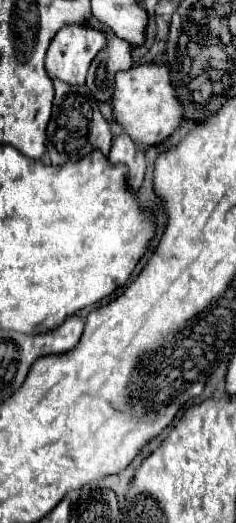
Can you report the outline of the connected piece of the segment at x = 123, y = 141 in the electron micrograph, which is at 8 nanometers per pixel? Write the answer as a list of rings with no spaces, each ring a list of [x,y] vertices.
[[[118,134],[112,142],[112,150],[110,150],[110,156],[108,156],[114,164],[122,162],[130,168],[130,188],[132,190],[138,190],[142,180],[144,180],[144,172],[146,172],[146,158],[144,158],[144,150],[140,150],[128,134]]]

